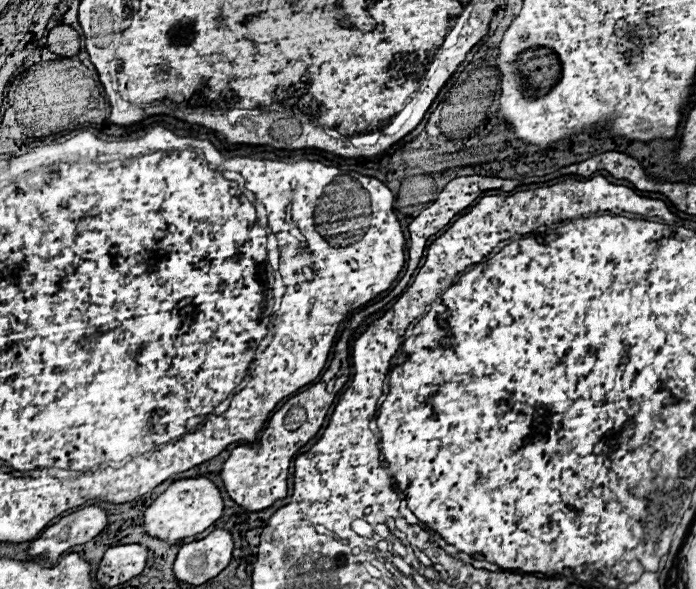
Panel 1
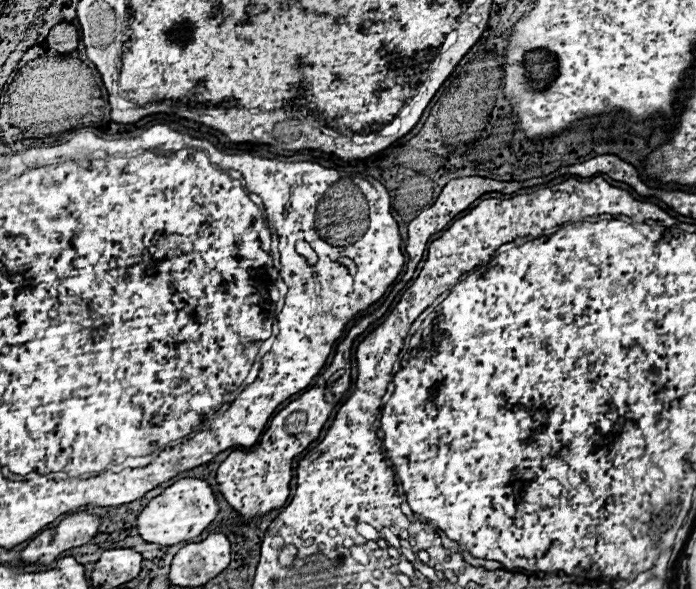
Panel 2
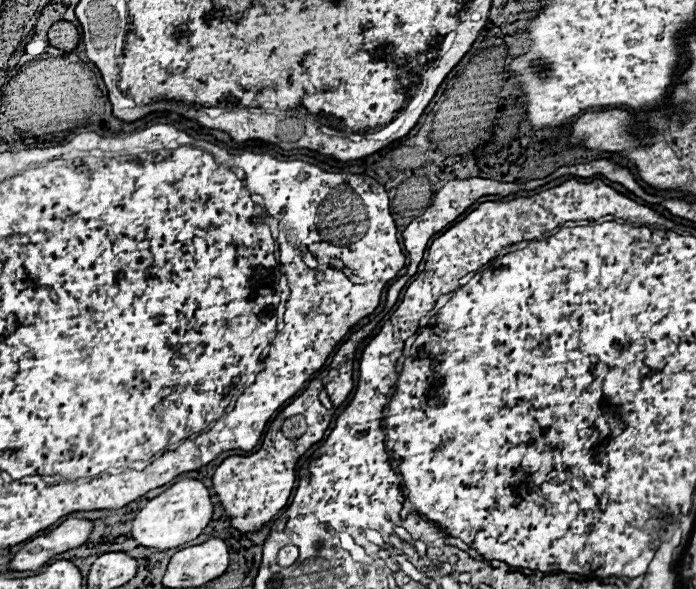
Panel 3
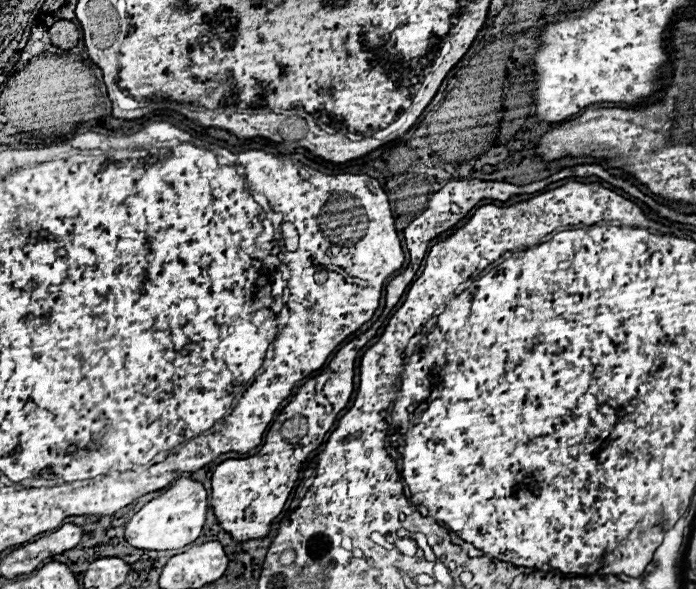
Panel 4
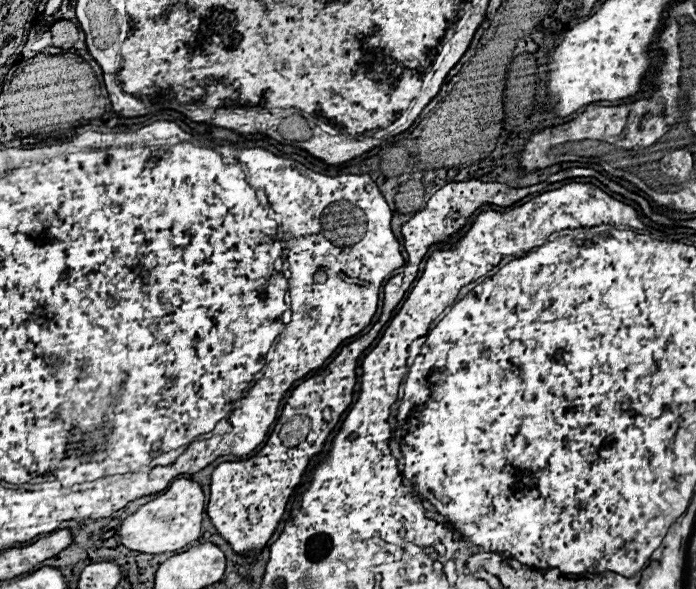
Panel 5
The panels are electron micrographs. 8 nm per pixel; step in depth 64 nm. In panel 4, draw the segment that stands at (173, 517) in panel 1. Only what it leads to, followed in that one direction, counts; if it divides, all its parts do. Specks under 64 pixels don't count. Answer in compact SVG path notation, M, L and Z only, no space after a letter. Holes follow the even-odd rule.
M178 478L166 494L150 500L136 512L124 528L124 538L140 550L176 550L194 542L204 526L208 510L208 496L200 482L190 478Z

